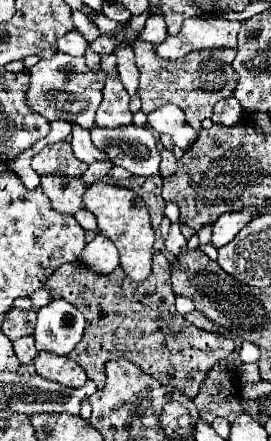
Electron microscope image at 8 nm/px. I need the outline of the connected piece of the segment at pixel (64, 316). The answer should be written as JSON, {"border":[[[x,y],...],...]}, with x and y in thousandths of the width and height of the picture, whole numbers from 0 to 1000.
{"border":[[[196,680],[137,707],[129,785],[137,798],[196,798],[247,807],[299,771],[314,744],[306,712],[240,680]]]}

